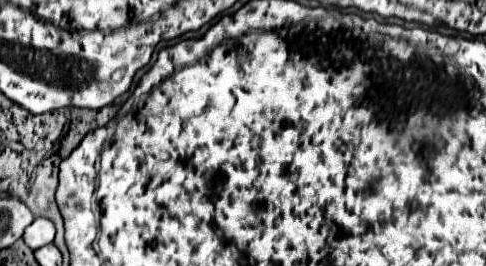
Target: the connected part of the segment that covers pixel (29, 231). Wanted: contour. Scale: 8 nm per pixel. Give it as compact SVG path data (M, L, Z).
M38 217L38 219L34 219L34 221L26 227L22 239L24 239L24 243L26 243L30 249L40 249L40 247L44 247L44 245L48 245L48 243L54 241L54 233L56 233L54 223L52 223L50 219Z

